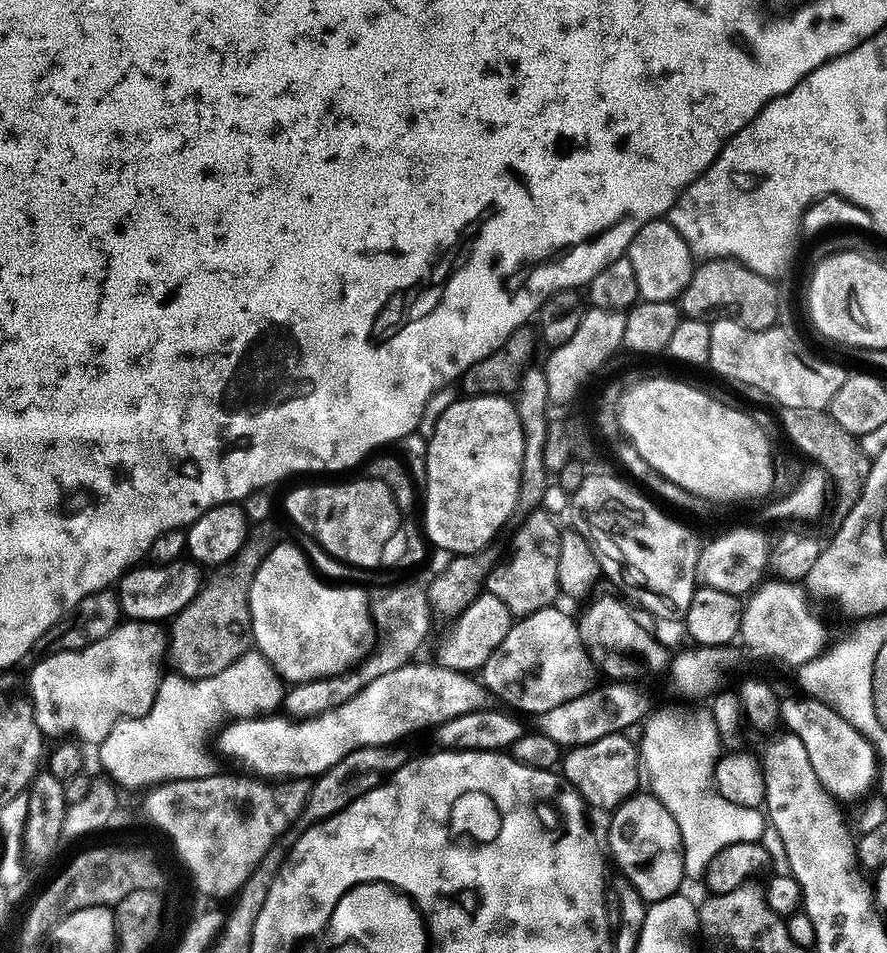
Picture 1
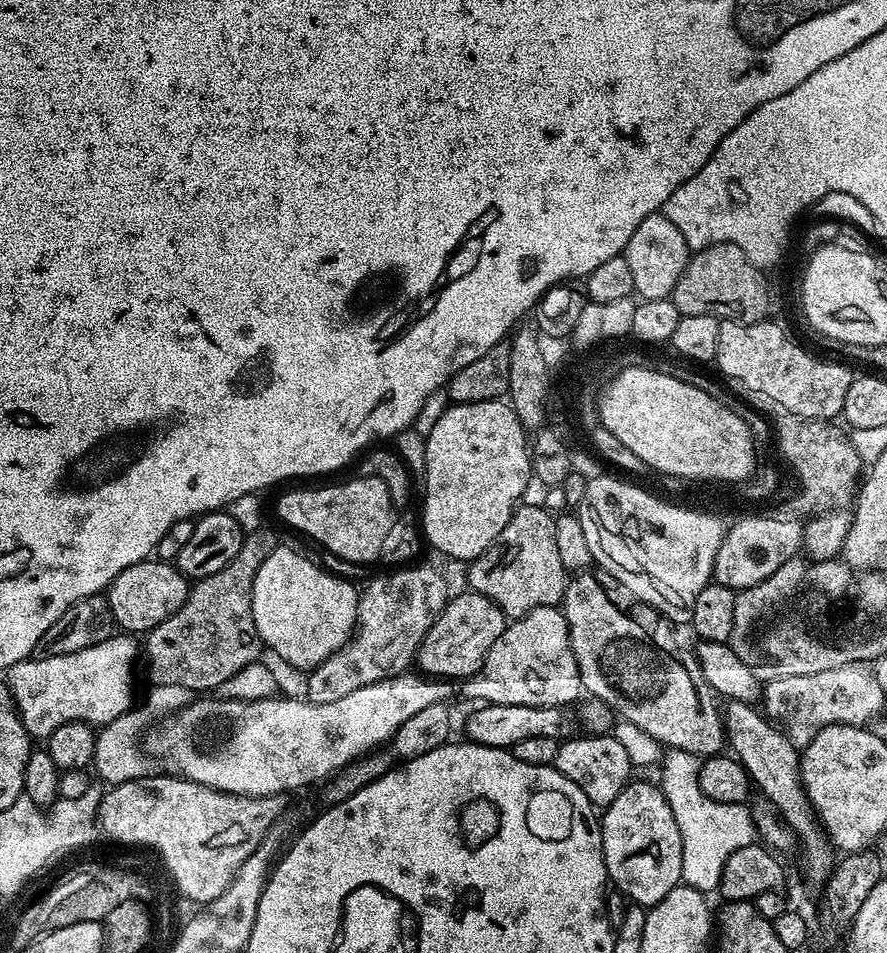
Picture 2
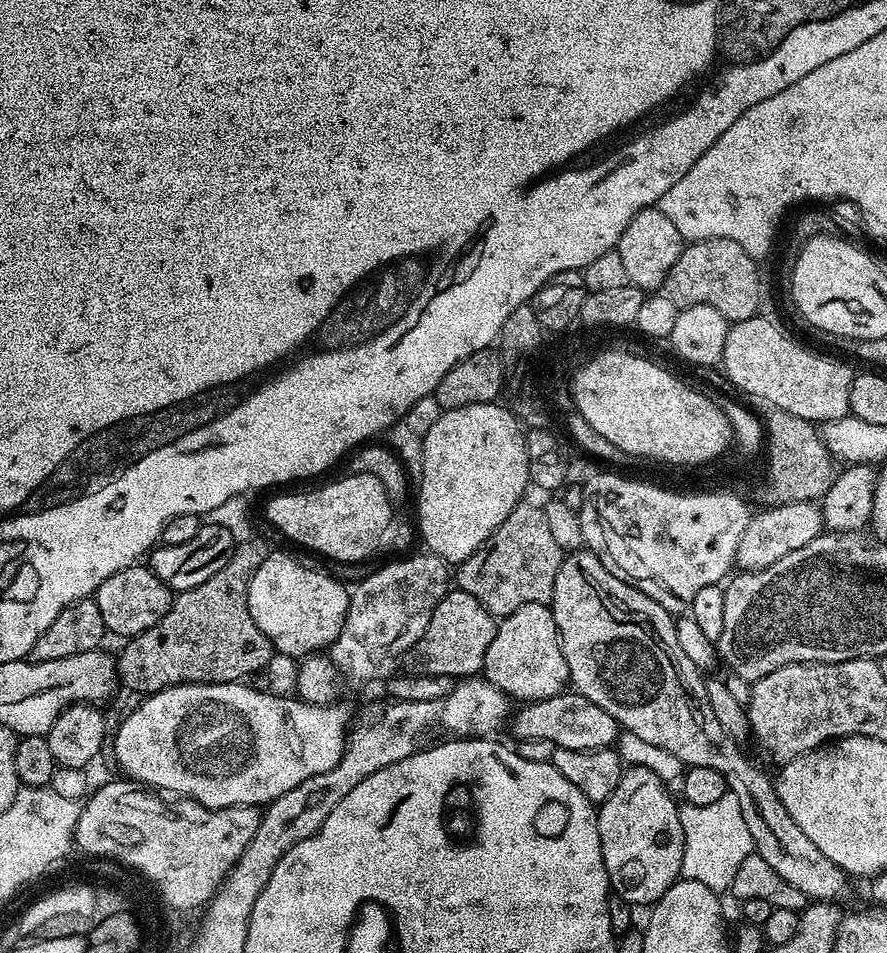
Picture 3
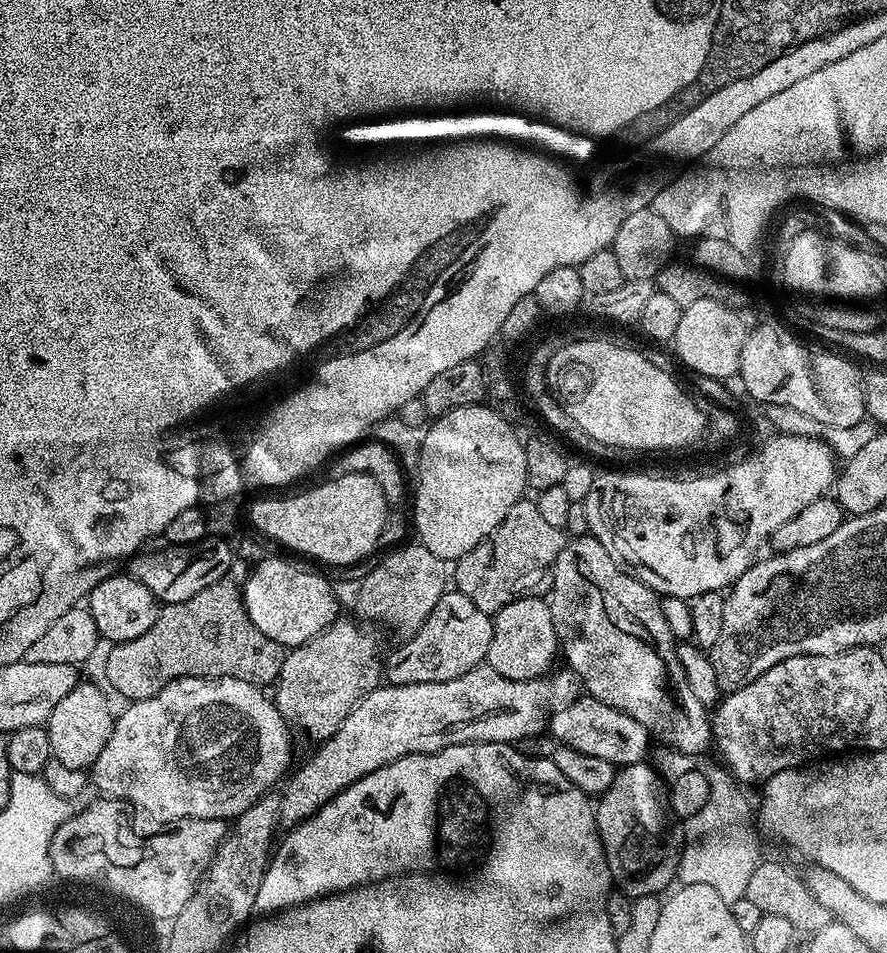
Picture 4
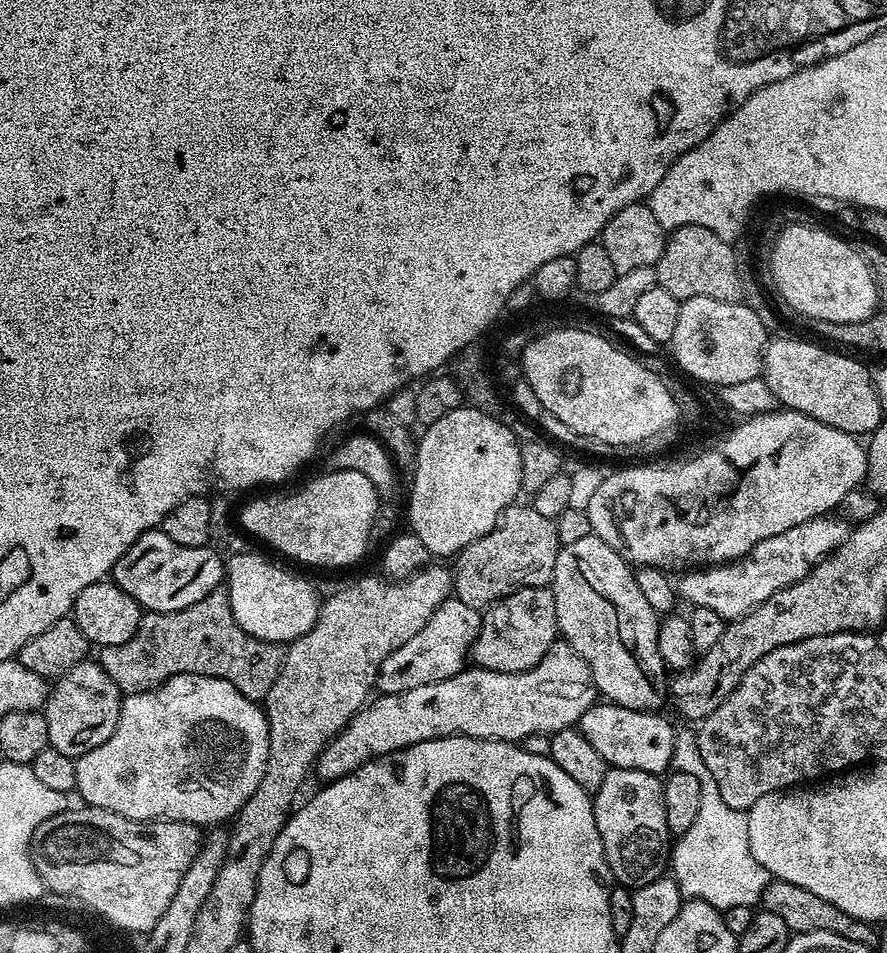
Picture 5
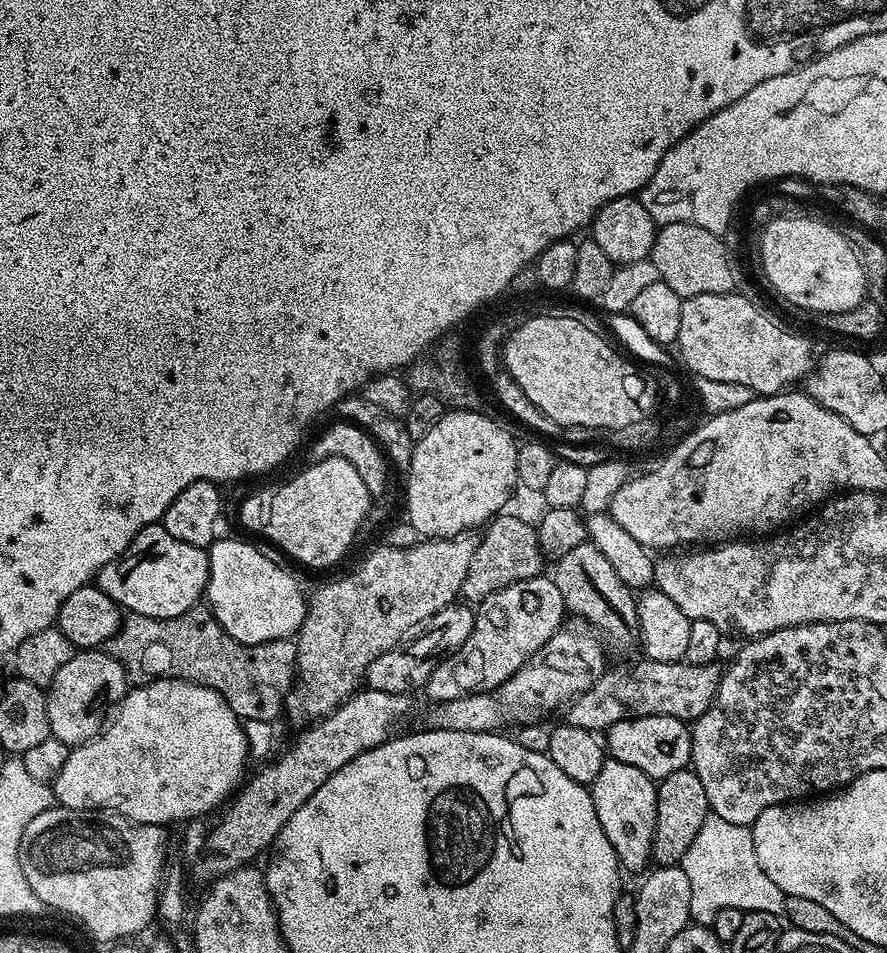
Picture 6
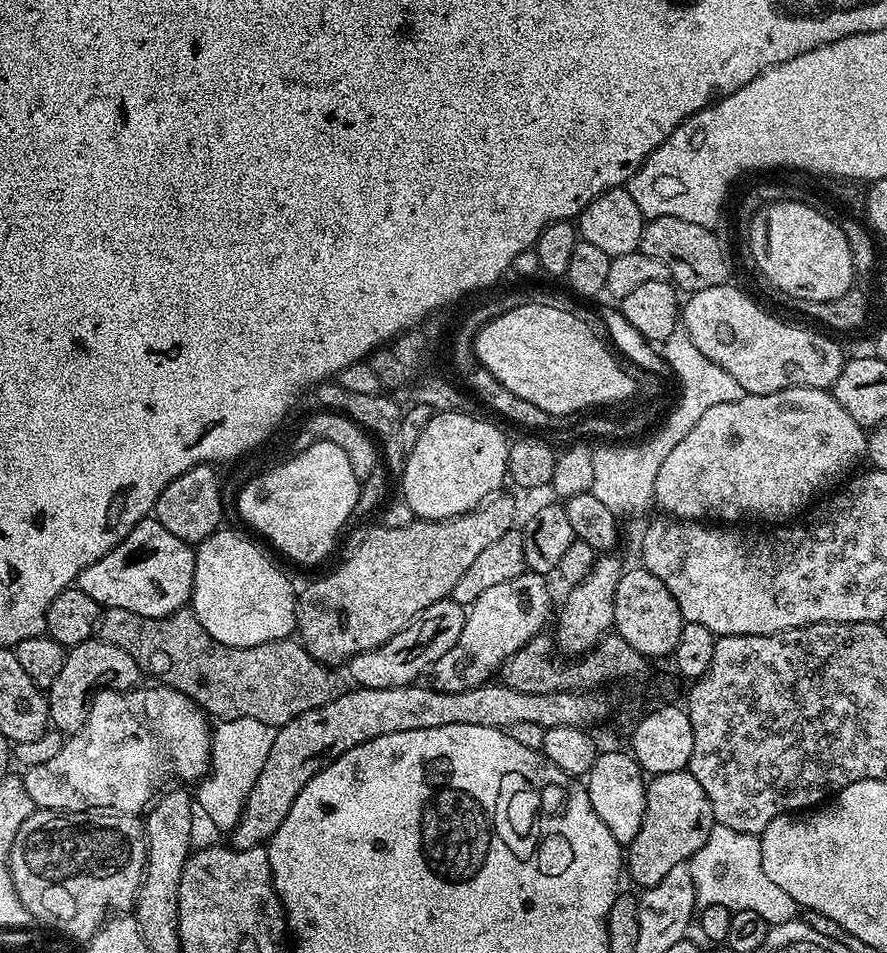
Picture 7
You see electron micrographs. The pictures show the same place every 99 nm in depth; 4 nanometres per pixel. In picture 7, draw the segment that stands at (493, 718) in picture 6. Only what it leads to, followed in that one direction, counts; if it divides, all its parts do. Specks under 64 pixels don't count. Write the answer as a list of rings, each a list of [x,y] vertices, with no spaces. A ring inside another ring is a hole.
[[[600,554],[584,579],[571,585],[564,605],[561,608],[559,605],[560,618],[554,631],[554,643],[565,657],[591,652],[604,635],[613,631],[616,623],[616,584],[624,577],[625,571],[626,564],[616,554]]]

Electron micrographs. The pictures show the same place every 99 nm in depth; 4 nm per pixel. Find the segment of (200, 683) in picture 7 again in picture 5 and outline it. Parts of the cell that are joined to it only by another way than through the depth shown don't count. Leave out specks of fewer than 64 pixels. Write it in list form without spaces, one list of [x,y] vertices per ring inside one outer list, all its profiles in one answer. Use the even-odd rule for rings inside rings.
[[[217,590],[202,598],[202,602],[194,602],[194,606],[189,608],[173,612],[145,611],[140,617],[138,630],[134,630],[134,638],[130,638],[130,642],[122,642],[122,646],[106,646],[99,649],[98,663],[124,696],[154,690],[159,684],[165,684],[178,674],[202,674],[222,678],[233,684],[246,698],[260,702],[278,678],[284,653],[285,649],[279,643],[259,640],[246,634],[242,626],[238,626],[230,610],[227,591]]]

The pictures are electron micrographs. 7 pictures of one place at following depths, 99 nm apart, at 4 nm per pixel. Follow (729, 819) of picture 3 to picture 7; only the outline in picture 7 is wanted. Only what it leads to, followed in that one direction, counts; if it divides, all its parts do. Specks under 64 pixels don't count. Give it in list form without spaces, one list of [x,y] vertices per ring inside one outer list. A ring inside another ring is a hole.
[[[717,823],[710,830],[710,838],[706,838],[706,846],[692,856],[690,867],[696,899],[701,905],[726,906],[738,912],[754,910],[754,914],[762,914],[770,926],[797,919],[798,906],[794,898],[790,898],[782,886],[770,882],[766,870],[762,870],[762,850],[756,836]]]

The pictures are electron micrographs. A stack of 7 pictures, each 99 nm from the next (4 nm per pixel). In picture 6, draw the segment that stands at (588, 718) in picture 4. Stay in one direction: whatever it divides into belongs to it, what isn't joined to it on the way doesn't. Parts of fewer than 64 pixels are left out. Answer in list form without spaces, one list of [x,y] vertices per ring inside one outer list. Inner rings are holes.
[[[650,715],[612,724],[606,730],[606,748],[613,759],[636,766],[648,777],[659,782],[689,765],[692,757],[692,736],[685,721],[670,718],[669,715]]]

